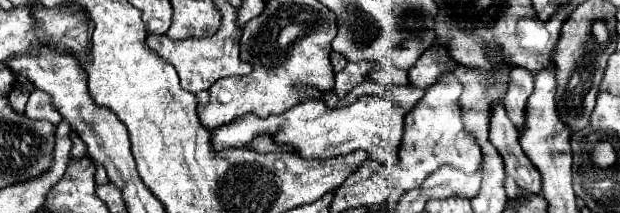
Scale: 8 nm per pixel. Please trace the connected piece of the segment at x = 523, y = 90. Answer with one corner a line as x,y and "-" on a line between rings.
511,70
509,74
509,88
507,94
503,98
507,116
511,118
511,122
515,122
515,126
523,126
523,102
527,102
529,94
533,90
533,78
531,74
527,74
527,70

